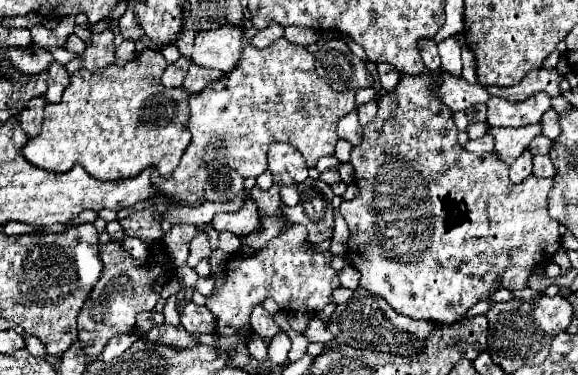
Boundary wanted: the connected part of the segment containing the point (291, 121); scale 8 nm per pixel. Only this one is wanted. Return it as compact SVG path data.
M280 38L278 42L272 42L264 50L256 50L254 46L246 44L242 50L242 58L234 70L230 70L226 76L216 80L214 84L206 86L198 94L190 98L190 132L192 132L192 142L188 150L184 152L180 164L172 172L170 178L162 176L152 176L152 184L168 194L170 198L184 200L186 204L196 202L202 198L202 184L206 182L206 176L210 170L214 170L218 164L220 166L230 166L244 178L250 176L260 176L266 172L266 148L268 142L286 142L296 146L308 166L316 166L316 160L322 156L330 156L334 152L334 146L338 142L336 134L336 122L346 116L348 112L356 110L356 92L354 90L332 90L322 78L316 76L314 70L314 54L308 52L304 46L292 44L286 38Z

